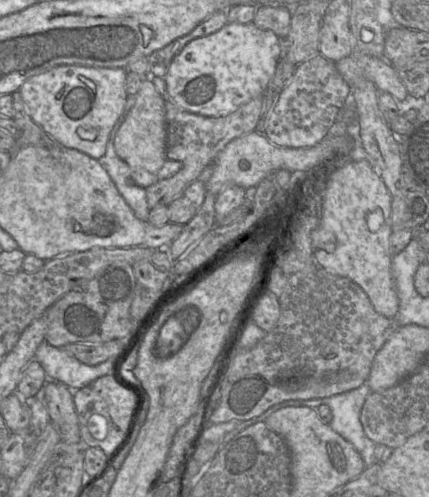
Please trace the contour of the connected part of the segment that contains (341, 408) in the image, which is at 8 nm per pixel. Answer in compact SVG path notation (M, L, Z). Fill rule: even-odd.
M364 384L356 389L353 389L344 393L328 396L325 398L284 401L279 404L273 405L261 415L255 418L252 418L253 420L248 421L248 426L246 426L245 428L242 428L241 432L251 425L254 425L259 422L264 422L271 414L288 406L295 406L295 407L306 406L306 407L315 409L319 407L320 405L327 405L331 409L331 412L332 412L332 420L329 423L329 426L355 447L355 449L358 451L358 453L360 454L360 456L362 457L364 461L365 468L367 468L377 463L377 460L375 457L375 445L376 444L366 436L361 420L360 420L360 415L361 415L361 410L364 405L364 402L367 396L371 392L372 391L369 388L369 386L367 384Z

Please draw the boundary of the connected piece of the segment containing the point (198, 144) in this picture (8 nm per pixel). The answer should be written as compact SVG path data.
M168 95L165 98L167 159L179 161L183 168L173 177L158 181L146 188L146 198L150 211L156 207L170 205L178 199L185 189L198 180L203 170L212 165L218 154L233 139L256 129L263 105L263 95L251 99L236 111L222 117L207 117L188 112L179 106Z

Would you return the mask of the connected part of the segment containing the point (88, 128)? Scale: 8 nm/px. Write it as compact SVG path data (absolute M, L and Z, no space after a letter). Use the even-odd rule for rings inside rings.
M59 65L27 79L19 89L32 119L54 140L99 160L127 101L126 69Z

